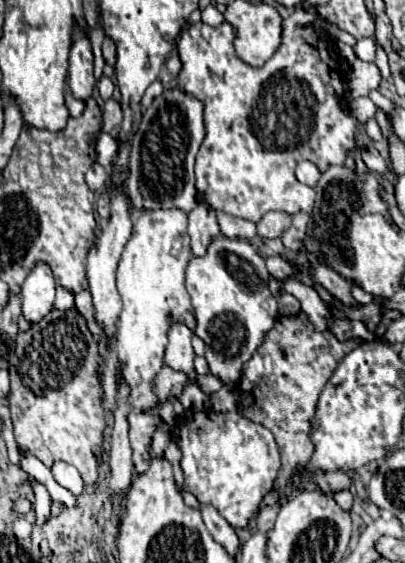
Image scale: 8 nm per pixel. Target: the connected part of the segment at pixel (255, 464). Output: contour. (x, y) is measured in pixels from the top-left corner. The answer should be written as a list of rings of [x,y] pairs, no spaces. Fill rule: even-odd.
[[[209,409],[181,421],[177,443],[183,453],[181,469],[187,491],[193,493],[199,503],[215,507],[233,527],[243,529],[259,509],[261,497],[273,487],[281,465],[275,437],[269,429],[241,417],[241,411],[215,413]]]

